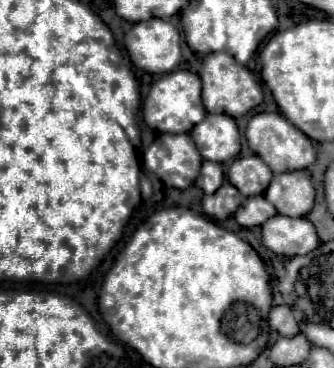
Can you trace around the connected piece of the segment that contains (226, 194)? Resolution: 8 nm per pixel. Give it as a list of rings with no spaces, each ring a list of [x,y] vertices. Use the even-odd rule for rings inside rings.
[[[224,182],[212,196],[208,196],[204,200],[204,212],[210,218],[226,220],[228,216],[232,216],[238,210],[238,206],[242,202],[244,202],[244,196],[230,182]]]

